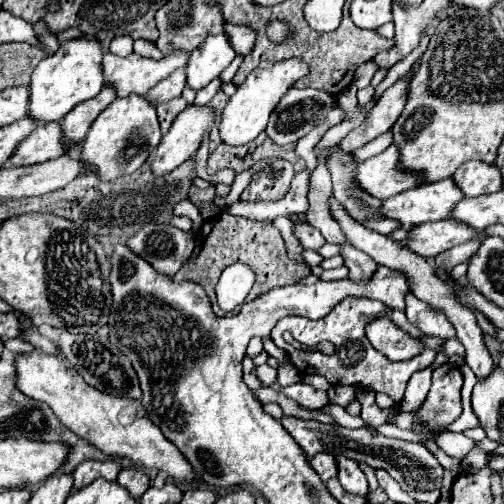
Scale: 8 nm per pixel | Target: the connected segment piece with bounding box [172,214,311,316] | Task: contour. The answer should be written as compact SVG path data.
M220 214L214 216L208 224L204 224L204 228L200 230L202 242L200 242L200 252L196 256L196 260L188 260L178 272L176 276L172 276L174 282L194 282L200 284L204 288L204 292L208 294L210 302L212 302L212 310L216 316L220 316L220 308L216 302L216 282L222 274L222 270L234 262L242 262L248 264L252 268L252 272L256 274L256 284L250 290L250 294L246 296L246 302L254 300L260 294L266 294L272 288L278 286L288 286L294 284L296 278L296 270L301 270L301 277L305 277L311 273L310 268L296 268L296 260L288 258L286 254L286 244L284 240L278 236L278 230L272 226L272 222L256 222L256 220L246 220L246 218L236 218L230 214Z

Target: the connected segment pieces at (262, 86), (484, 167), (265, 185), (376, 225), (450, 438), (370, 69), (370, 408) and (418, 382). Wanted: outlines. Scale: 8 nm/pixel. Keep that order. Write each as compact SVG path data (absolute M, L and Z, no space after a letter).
M284 60L284 62L264 62L256 70L248 74L242 86L238 86L236 94L228 100L226 108L222 110L220 118L220 140L228 146L244 146L252 142L268 124L268 118L276 104L280 102L282 94L292 88L296 80L308 74L308 66L300 60Z
M478 160L464 162L452 176L456 186L464 192L464 196L482 196L492 194L502 188L502 174L494 164L482 164Z
M278 158L268 168L256 172L242 192L242 200L282 200L290 188L294 168L288 160Z
M364 220L362 226L366 226L366 228L378 232L378 234L388 234L388 232L392 232L396 226L400 226L400 224L394 222L394 220Z
M442 432L438 438L436 438L436 444L450 456L456 456L456 458L464 458L474 446L476 442L470 440L468 436L464 434L454 434L454 432Z
M370 60L370 62L362 64L362 66L356 70L356 76L354 76L354 84L356 84L358 88L362 88L362 86L368 86L376 70L378 70L378 68L376 68L376 62L374 62L374 60Z
M358 388L356 390L356 398L362 398L360 400L360 404L362 404L362 418L370 424L370 426L380 426L380 424L384 424L386 422L386 416L394 410L394 408L390 408L390 410L382 410L380 406L376 406L376 402L374 402L374 392L372 390L366 390L366 388Z
M414 374L406 386L406 396L402 400L402 412L418 412L422 402L426 400L426 394L430 390L430 378L432 374Z

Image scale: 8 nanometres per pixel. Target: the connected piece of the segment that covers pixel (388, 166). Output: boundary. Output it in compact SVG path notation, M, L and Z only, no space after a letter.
M394 144L388 146L382 154L358 164L354 180L360 188L364 188L364 192L376 196L378 200L386 200L396 192L422 184L420 174L398 168L398 148Z

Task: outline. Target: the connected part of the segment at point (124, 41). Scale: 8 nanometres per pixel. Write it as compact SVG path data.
M118 36L116 40L112 40L110 44L110 52L116 52L118 56L130 56L132 54L132 38L128 36Z

